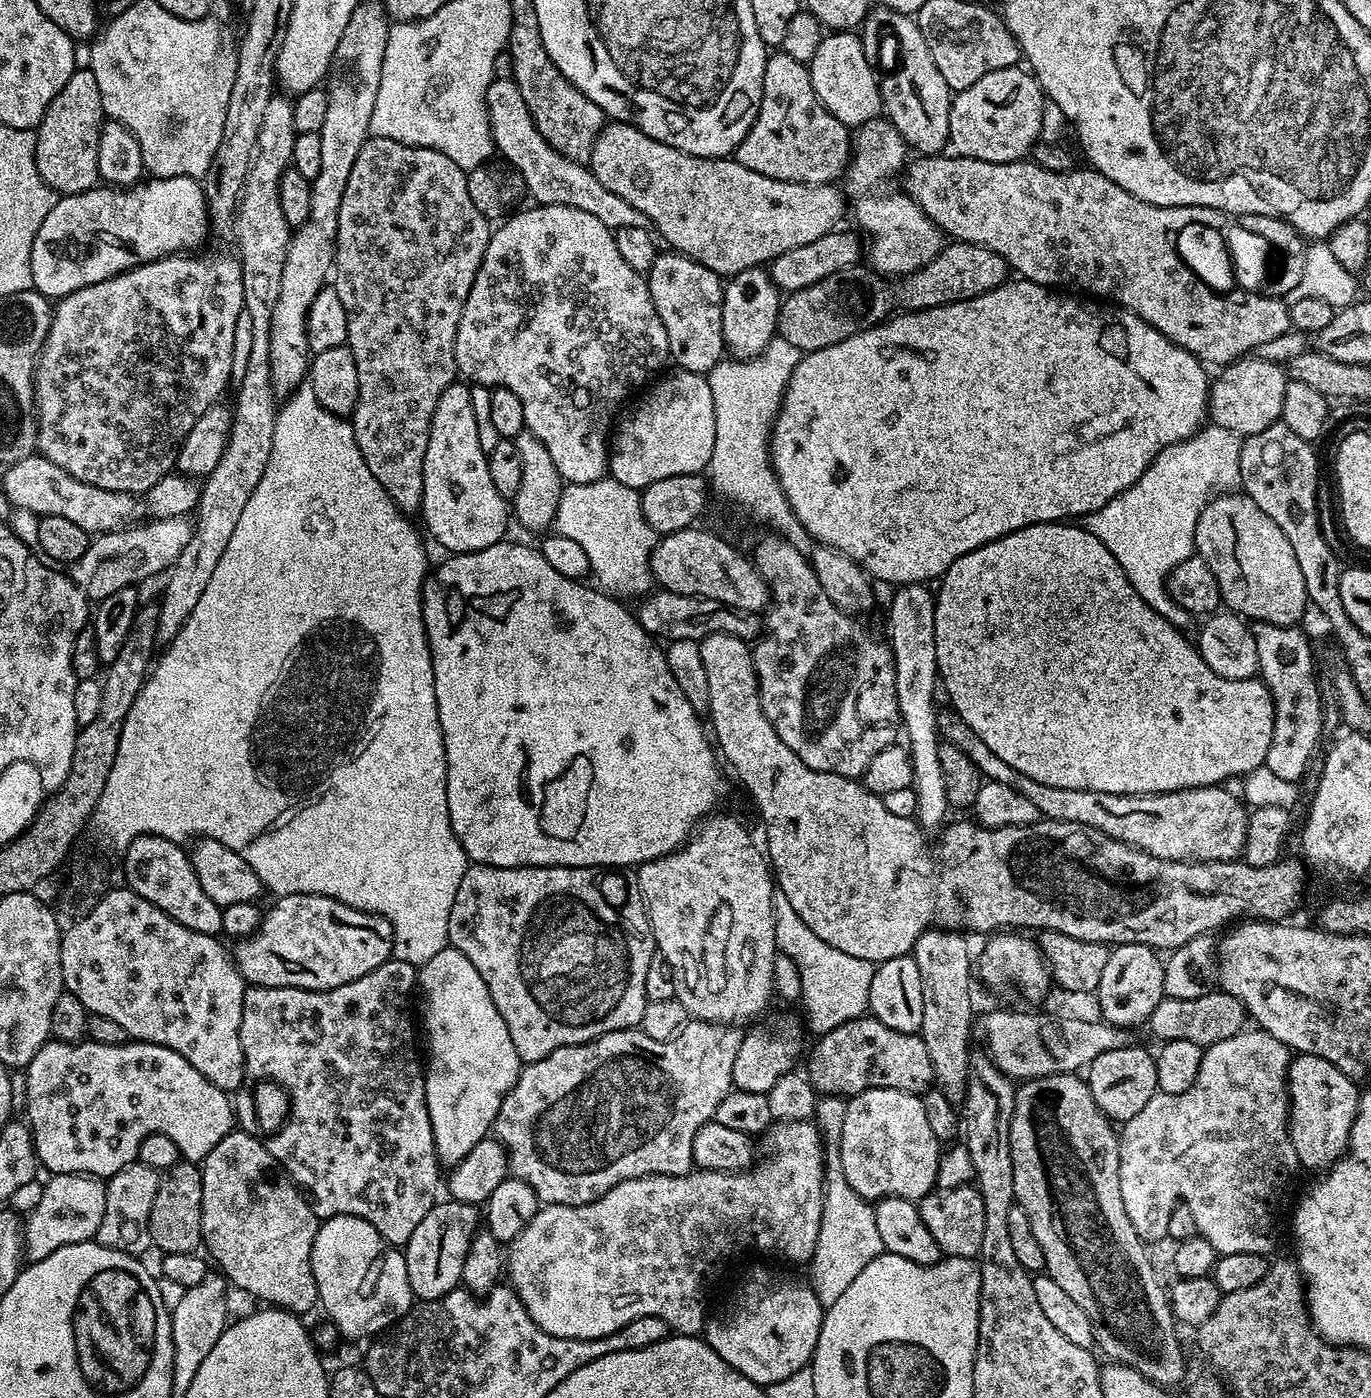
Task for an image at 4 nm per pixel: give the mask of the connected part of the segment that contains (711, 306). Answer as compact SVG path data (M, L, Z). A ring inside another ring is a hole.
M664 250L654 258L646 279L654 310L658 310L662 326L666 326L666 342L671 363L685 372L707 374L726 356L722 338L722 277L680 252Z

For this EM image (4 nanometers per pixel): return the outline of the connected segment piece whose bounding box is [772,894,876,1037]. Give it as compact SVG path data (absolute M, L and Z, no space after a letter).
M773 895L772 905L776 915L776 946L783 955L788 956L798 966L802 1005L808 1011L806 1028L816 1032L817 1037L827 1034L842 1022L865 1015L869 1011L870 982L876 973L876 965L862 958L850 958L842 950L834 950L827 942L822 942L802 918L798 918L794 906L782 895Z

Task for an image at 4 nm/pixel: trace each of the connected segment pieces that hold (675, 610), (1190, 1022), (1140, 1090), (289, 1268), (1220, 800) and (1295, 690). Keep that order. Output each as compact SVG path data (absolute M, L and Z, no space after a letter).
M656 590L645 595L639 601L639 604L640 609L635 609L634 612L636 619L646 629L649 636L659 638L664 642L673 640L694 640L699 642L710 634L734 634L734 638L742 638L752 642L762 632L762 620L757 613L723 604L714 598L687 596L686 594L678 594L667 590Z
M1213 990L1201 997L1185 1001L1178 998L1165 998L1154 1006L1154 1014L1150 1014L1146 1025L1157 1036L1157 1041L1185 1040L1201 1046L1214 1042L1222 1042L1222 1038L1234 1038L1239 1032L1245 1031L1246 1009L1237 996L1223 990Z
M1133 1046L1122 1050L1106 1050L1106 1054L1098 1054L1086 1069L1086 1079L1090 1086L1090 1094L1094 1094L1094 1102L1098 1110L1108 1115L1113 1122L1123 1122L1134 1118L1146 1102L1156 1095L1158 1074L1156 1073L1156 1057L1144 1048Z
M233 1130L210 1150L202 1162L202 1244L233 1289L241 1288L264 1300L265 1305L283 1308L286 1312L305 1314L317 1307L320 1295L312 1269L312 1247L321 1221L314 1214L311 1203L292 1177L270 1154L267 1143L259 1135Z
M954 710L937 711L936 729L940 731L941 737L943 737L947 743L958 746L958 750L962 750L968 755L970 762L974 762L974 766L978 766L981 777L983 777L985 781L993 780L1002 786L1010 786L1010 790L1018 790L1018 794L1023 794L1026 798L1030 798L1030 802L1034 802L1034 806L1039 810L1041 817L1044 817L1045 819L1057 820L1058 822L1078 822L1082 826L1090 826L1094 830L1098 830L1102 834L1114 838L1118 842L1128 844L1130 847L1142 850L1146 854L1154 854L1154 858L1166 858L1167 860L1201 860L1202 862L1234 860L1243 853L1244 846L1248 842L1249 809L1237 793L1235 796L1234 793L1227 792L1227 787L1213 786L1211 788L1187 788L1186 790L1178 790L1177 792L1159 792L1158 794L1142 794L1141 796L1102 794L1101 792L1095 792L1094 790L1066 790L1062 786L1046 786L1046 782L1034 782L1034 778L1026 778L1026 774L1018 774L1018 770L1014 770L1014 766L1006 766L1006 762L1002 762L1002 758L998 758L998 754L994 754L994 750L990 750L990 746L986 746L986 742L982 742L982 738L978 738L978 734L974 734L974 730L970 730L970 726L966 726L966 722L962 722L962 718Z
M1277 624L1251 625L1258 646L1259 679L1270 690L1274 702L1274 734L1270 738L1270 750L1266 750L1264 767L1296 784L1304 776L1320 736L1324 731L1325 697L1320 697L1320 684L1316 681L1316 660L1312 657L1312 644L1300 626L1278 626Z

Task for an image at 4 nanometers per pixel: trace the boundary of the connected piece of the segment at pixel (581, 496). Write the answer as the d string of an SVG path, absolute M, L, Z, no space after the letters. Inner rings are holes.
M611 478L585 484L565 483L554 528L559 535L582 546L586 558L590 558L594 580L595 576L597 580L595 583L613 597L640 598L653 587L652 552L656 548L658 534L642 514L637 489L622 486Z

